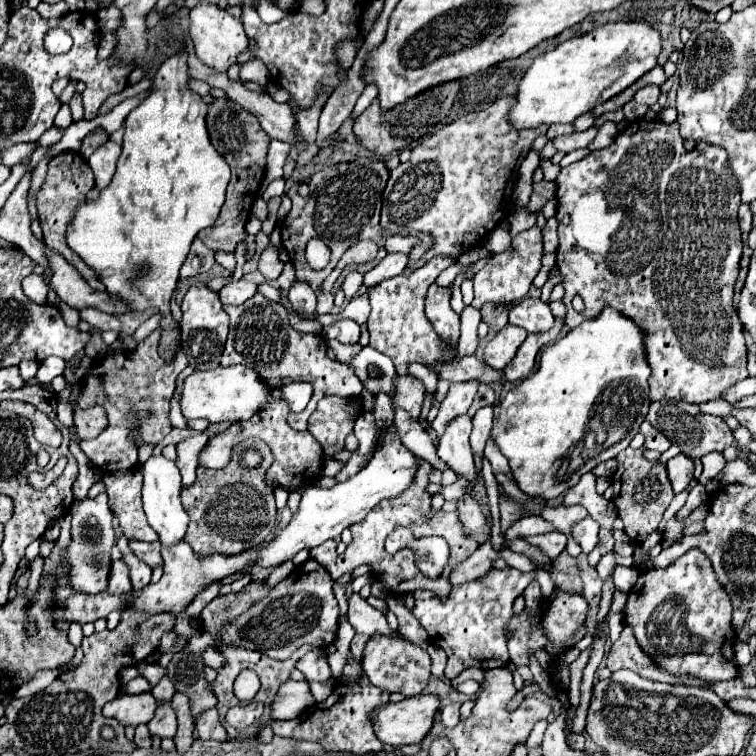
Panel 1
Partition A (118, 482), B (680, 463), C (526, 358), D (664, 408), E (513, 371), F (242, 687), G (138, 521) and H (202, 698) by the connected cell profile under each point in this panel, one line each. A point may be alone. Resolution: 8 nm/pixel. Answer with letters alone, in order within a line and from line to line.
A G
B
C E
D
F
H

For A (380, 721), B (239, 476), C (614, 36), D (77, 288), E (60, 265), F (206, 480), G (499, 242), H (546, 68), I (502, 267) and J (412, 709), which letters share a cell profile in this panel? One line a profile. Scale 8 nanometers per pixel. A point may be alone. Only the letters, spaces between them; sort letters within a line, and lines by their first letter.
A J
B F
C H
D E
G
I

